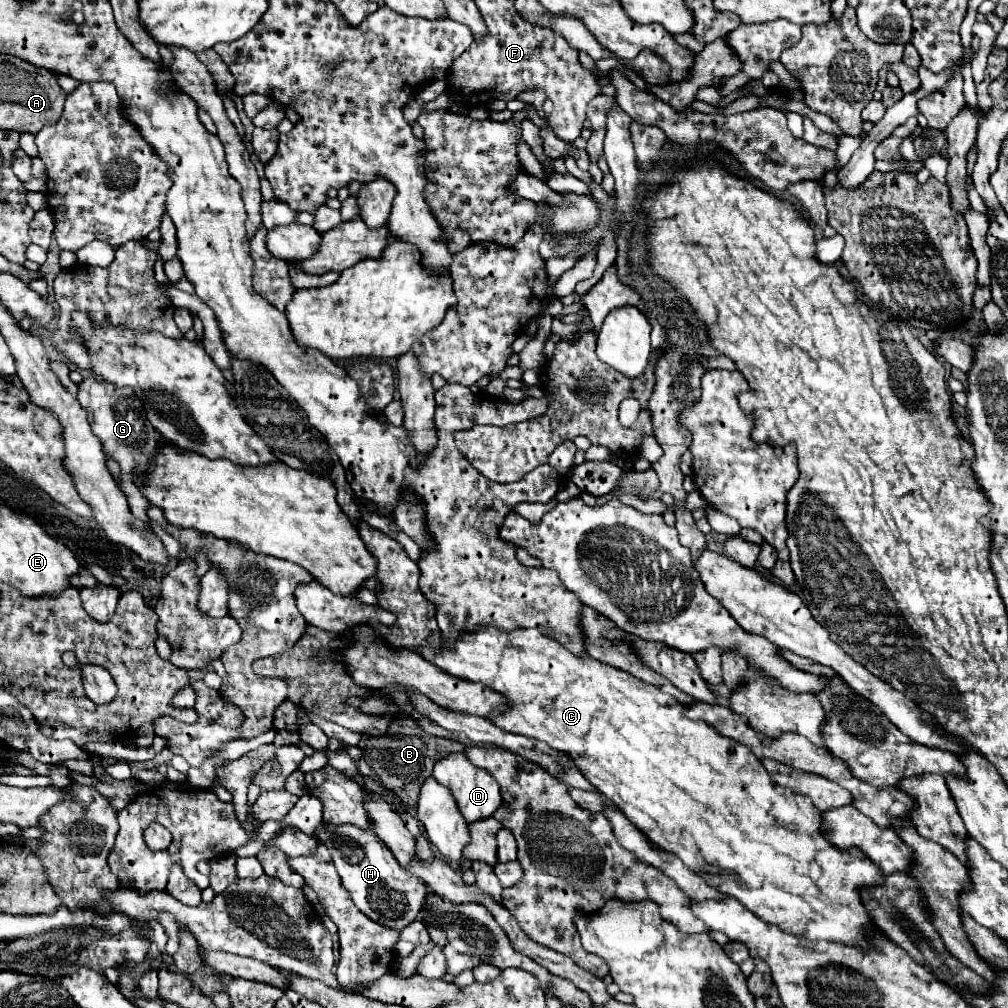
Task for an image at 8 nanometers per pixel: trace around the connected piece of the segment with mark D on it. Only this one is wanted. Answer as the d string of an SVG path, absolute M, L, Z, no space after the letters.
M463 753L449 755L441 761L437 761L437 765L433 769L433 777L437 779L437 783L441 783L443 787L447 787L451 791L451 795L457 801L457 807L467 823L475 823L479 819L491 817L501 807L501 793L499 793L497 781L493 781L493 777L485 769L471 765Z

